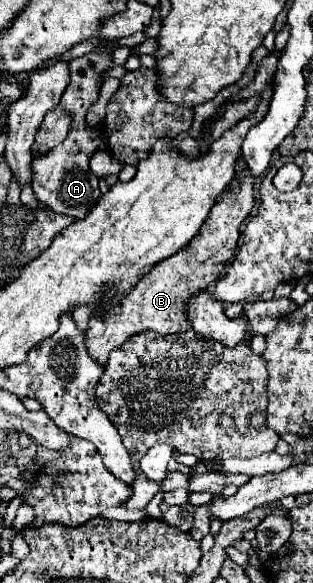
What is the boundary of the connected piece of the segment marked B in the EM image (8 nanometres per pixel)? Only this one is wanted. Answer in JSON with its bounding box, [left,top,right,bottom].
[85,158,255,366]

